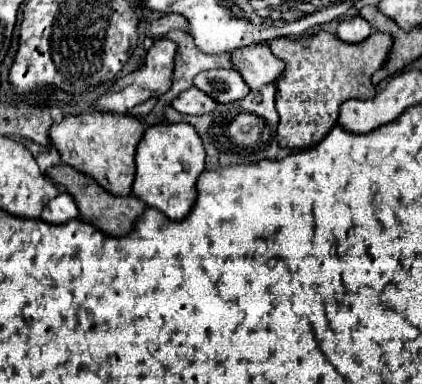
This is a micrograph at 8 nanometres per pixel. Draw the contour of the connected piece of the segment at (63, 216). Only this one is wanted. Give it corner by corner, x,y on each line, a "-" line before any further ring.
59,194
57,198
53,198
45,210
41,212
41,220
49,222
49,224
63,224
67,220
77,218
77,204
73,202
73,198
69,194

